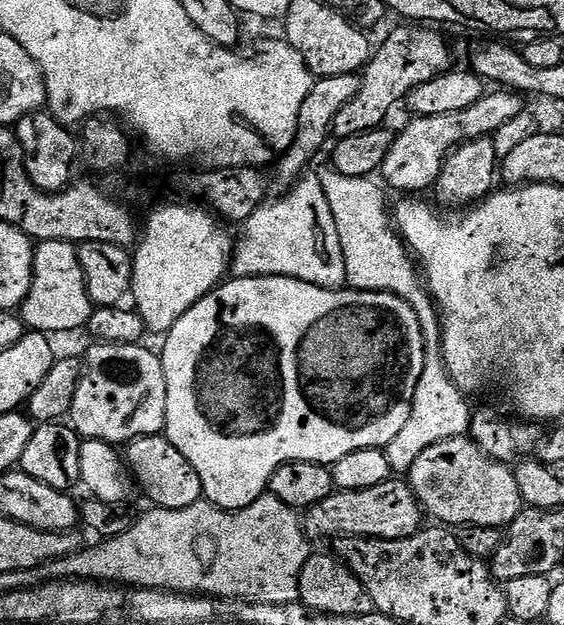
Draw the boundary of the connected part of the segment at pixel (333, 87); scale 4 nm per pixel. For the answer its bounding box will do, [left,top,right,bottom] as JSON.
[274,72,360,186]

